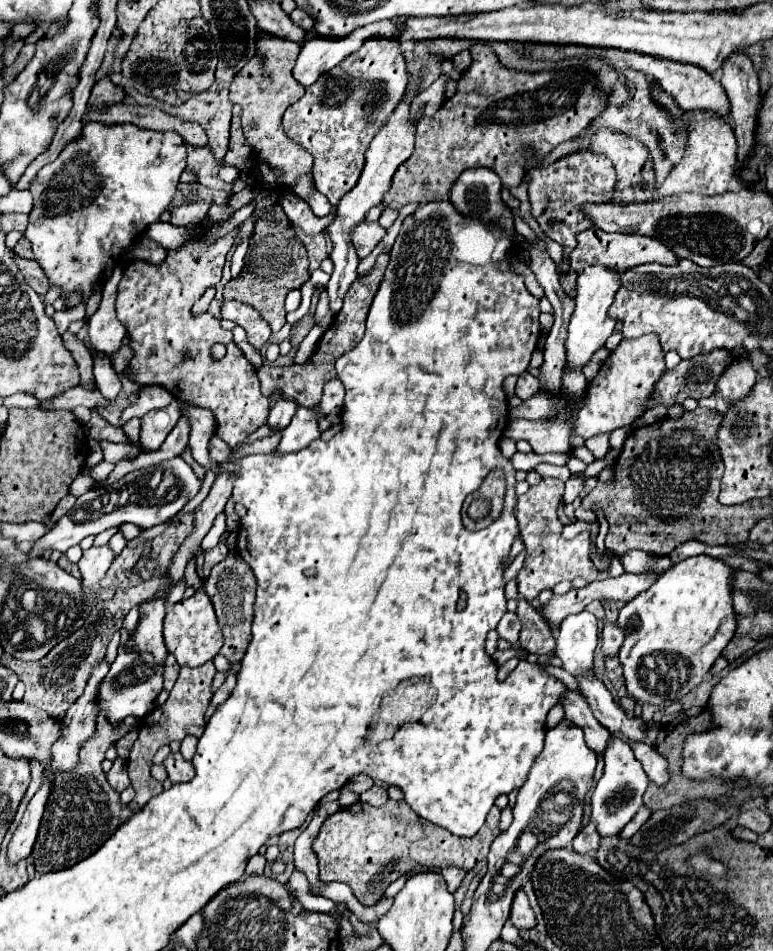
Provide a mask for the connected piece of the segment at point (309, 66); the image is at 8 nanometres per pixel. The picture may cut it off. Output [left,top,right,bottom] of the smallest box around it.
[293,20,397,86]

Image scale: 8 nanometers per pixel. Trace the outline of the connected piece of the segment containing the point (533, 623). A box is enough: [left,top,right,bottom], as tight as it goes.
[517,600,555,654]

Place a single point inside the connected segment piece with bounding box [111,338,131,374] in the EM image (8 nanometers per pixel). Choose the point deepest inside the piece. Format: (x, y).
(120, 359)

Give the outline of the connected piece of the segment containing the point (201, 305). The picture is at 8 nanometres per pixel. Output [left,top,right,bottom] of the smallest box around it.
[193,288,215,314]

